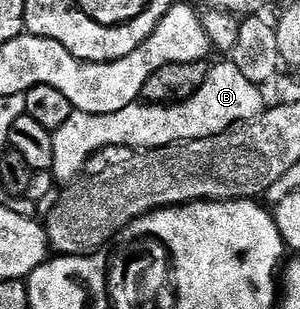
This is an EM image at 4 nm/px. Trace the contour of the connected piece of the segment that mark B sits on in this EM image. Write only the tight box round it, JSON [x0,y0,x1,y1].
[52,59,263,183]

